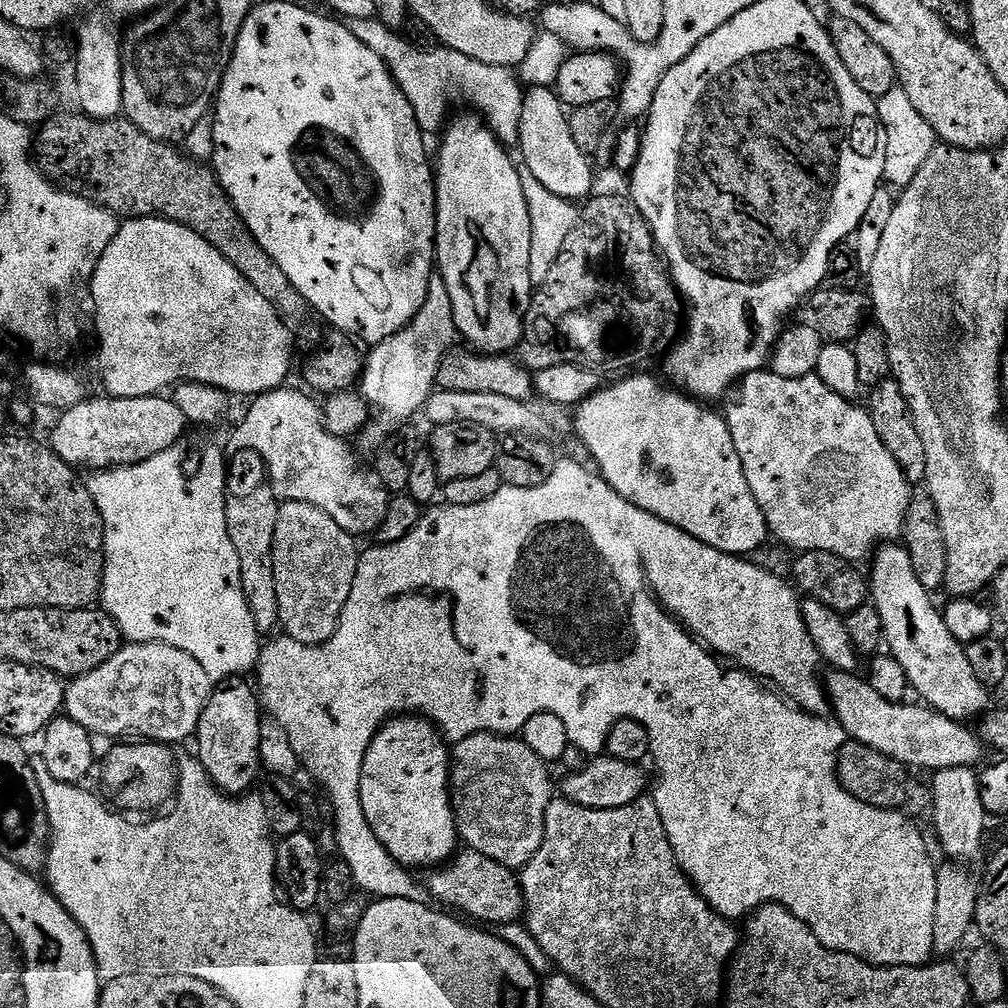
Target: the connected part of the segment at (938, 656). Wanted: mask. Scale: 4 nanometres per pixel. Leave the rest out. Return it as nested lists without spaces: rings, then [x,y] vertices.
[[[888,542],[876,549],[871,557],[872,576],[870,572],[870,600],[875,604],[877,610],[882,614],[882,622],[886,629],[886,644],[890,649],[890,655],[902,664],[902,669],[906,672],[911,691],[917,692],[921,696],[927,707],[935,709],[942,715],[946,715],[952,720],[970,722],[974,716],[981,717],[989,711],[988,696],[990,690],[982,682],[978,682],[978,674],[974,674],[974,669],[970,666],[965,645],[960,644],[946,630],[943,611],[934,601],[933,593],[918,582],[918,574],[914,574],[914,562],[910,562],[910,554],[904,549],[903,543]]]

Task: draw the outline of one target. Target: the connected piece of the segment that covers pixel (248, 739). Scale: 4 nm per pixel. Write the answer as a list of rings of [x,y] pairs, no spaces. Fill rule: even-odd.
[[[241,677],[221,681],[213,689],[207,708],[199,719],[194,738],[195,744],[198,744],[196,756],[200,764],[217,788],[229,795],[247,793],[262,770],[260,763],[262,706],[257,691],[250,682],[249,684]]]

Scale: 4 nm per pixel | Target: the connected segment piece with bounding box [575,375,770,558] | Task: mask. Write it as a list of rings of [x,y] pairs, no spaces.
[[[625,375],[623,378],[625,380],[620,380],[617,384],[612,384],[609,388],[604,388],[604,386],[597,387],[596,391],[592,393],[592,395],[586,397],[586,399],[580,401],[578,407],[575,409],[576,412],[576,432],[580,435],[580,440],[584,443],[584,448],[589,452],[590,455],[596,459],[595,467],[598,469],[599,475],[604,477],[604,481],[614,489],[618,494],[622,494],[622,498],[626,498],[630,501],[634,506],[638,506],[642,510],[646,510],[650,514],[654,514],[658,518],[662,518],[666,522],[670,522],[670,526],[678,526],[682,529],[686,534],[690,534],[694,538],[698,538],[698,542],[706,542],[706,546],[714,546],[714,550],[722,550],[726,554],[730,554],[731,556],[739,556],[741,558],[751,557],[753,554],[751,552],[756,552],[760,547],[763,546],[767,540],[770,540],[770,533],[768,530],[768,523],[766,522],[766,518],[762,514],[762,510],[758,506],[758,502],[754,502],[754,490],[750,490],[750,482],[746,482],[746,473],[742,471],[742,458],[738,458],[738,450],[734,446],[734,438],[730,438],[730,426],[728,425],[725,417],[723,415],[720,416],[716,412],[711,412],[711,407],[705,406],[701,401],[691,397],[687,392],[683,390],[677,390],[671,383],[665,382],[663,384],[662,381],[659,380],[656,376],[628,376]]]

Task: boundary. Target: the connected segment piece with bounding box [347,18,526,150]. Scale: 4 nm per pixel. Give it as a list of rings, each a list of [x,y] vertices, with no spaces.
[[[378,18],[349,20],[347,25],[354,38],[358,38],[358,42],[366,42],[366,46],[370,46],[370,50],[374,50],[378,58],[382,58],[394,82],[402,90],[402,94],[406,94],[406,102],[414,106],[414,118],[421,132],[439,133],[445,127],[444,115],[448,112],[448,95],[456,91],[462,99],[469,100],[477,108],[473,109],[479,113],[486,127],[505,148],[512,150],[519,145],[522,102],[526,88],[525,85],[520,85],[513,69],[490,66],[486,62],[478,62],[475,58],[466,58],[466,54],[458,54],[458,50],[443,46],[436,46],[433,52],[423,52],[422,49],[415,48],[410,41],[403,40],[399,31],[386,27]]]

